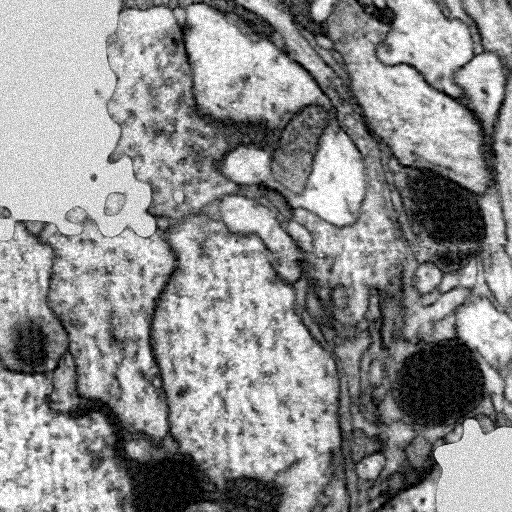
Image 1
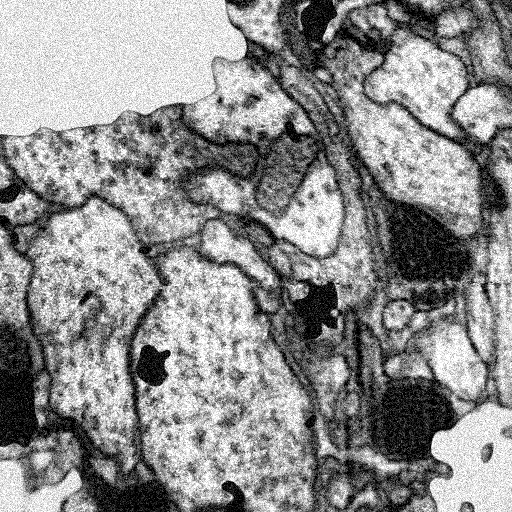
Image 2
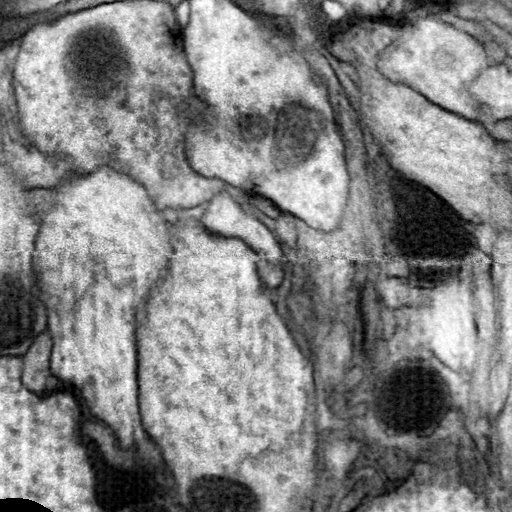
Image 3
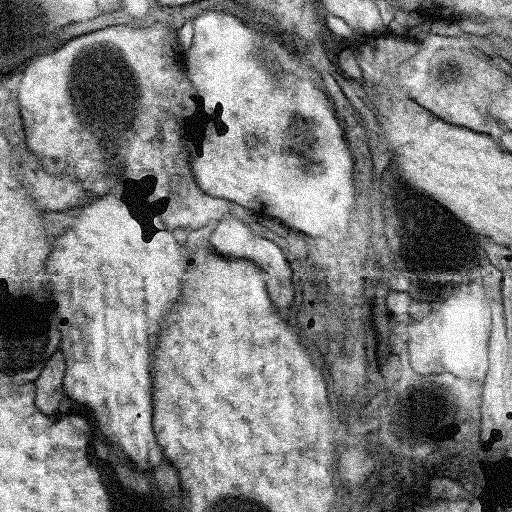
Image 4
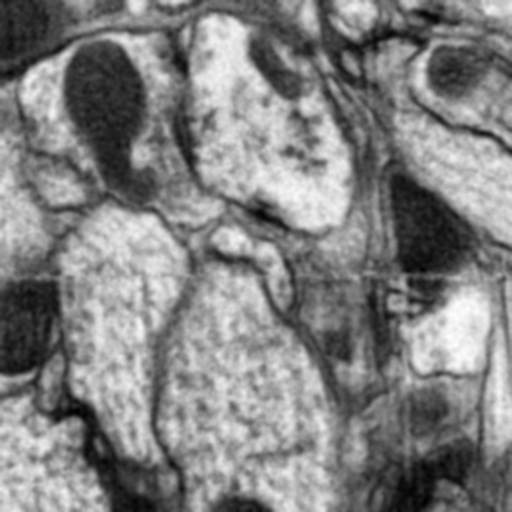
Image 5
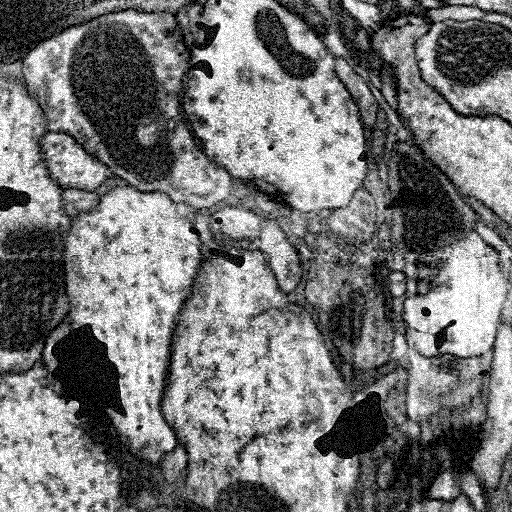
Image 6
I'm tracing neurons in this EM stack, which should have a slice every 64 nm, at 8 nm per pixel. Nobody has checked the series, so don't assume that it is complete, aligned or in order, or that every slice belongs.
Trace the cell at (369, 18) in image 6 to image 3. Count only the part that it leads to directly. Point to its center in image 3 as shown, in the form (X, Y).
(335, 12)

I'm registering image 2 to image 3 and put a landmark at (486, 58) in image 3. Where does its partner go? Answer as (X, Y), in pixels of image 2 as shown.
(475, 78)

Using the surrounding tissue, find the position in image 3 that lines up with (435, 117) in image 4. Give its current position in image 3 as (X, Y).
(429, 103)

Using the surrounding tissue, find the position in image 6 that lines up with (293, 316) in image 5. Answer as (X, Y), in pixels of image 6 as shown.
(298, 296)

